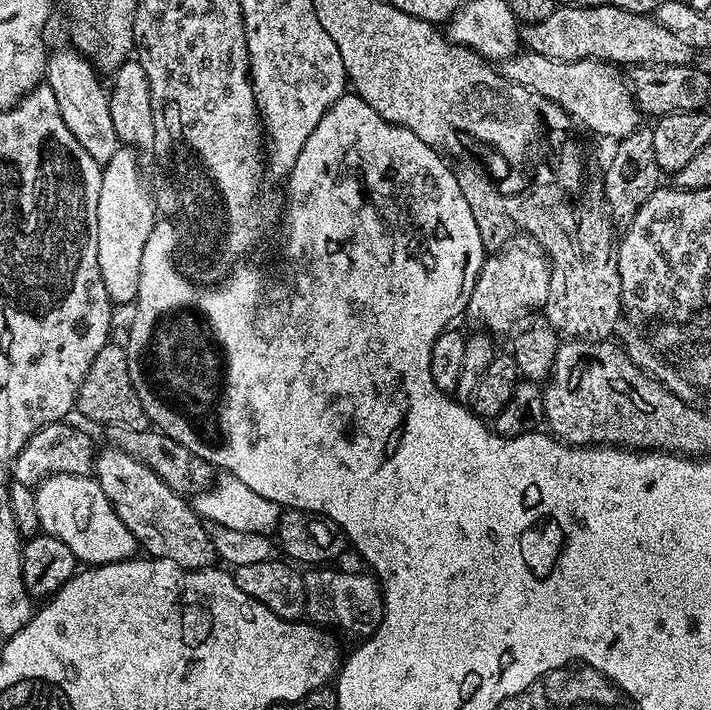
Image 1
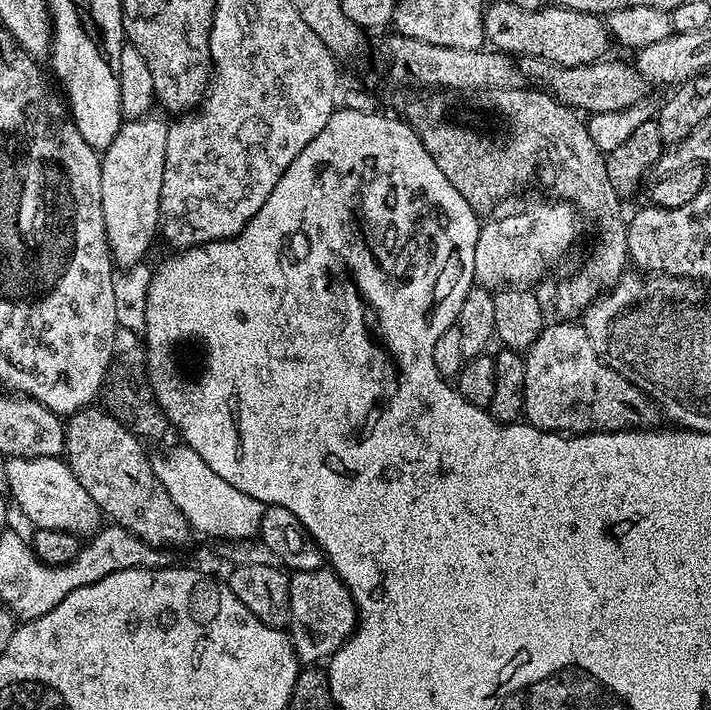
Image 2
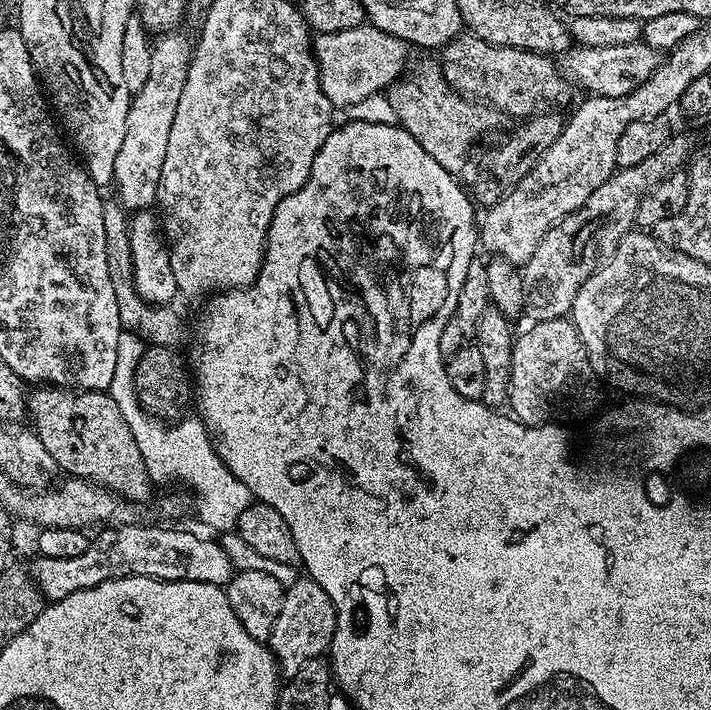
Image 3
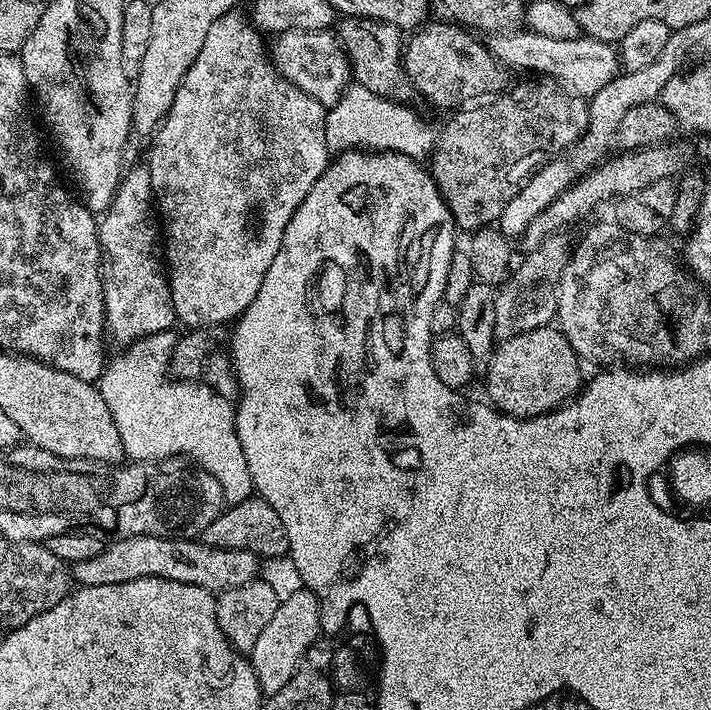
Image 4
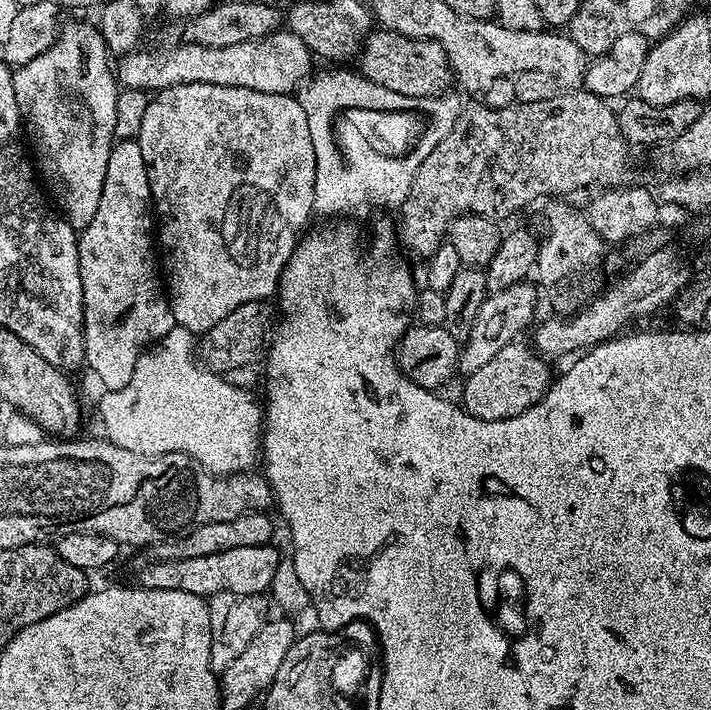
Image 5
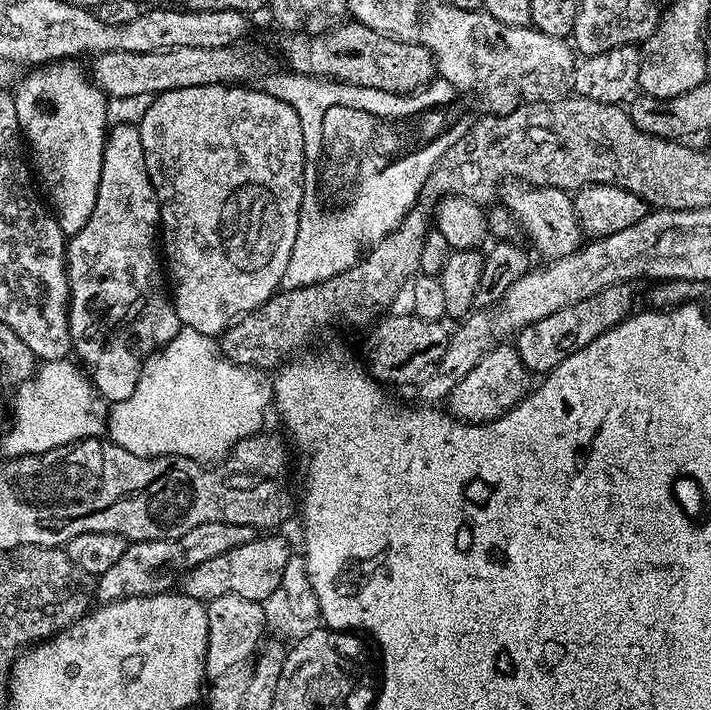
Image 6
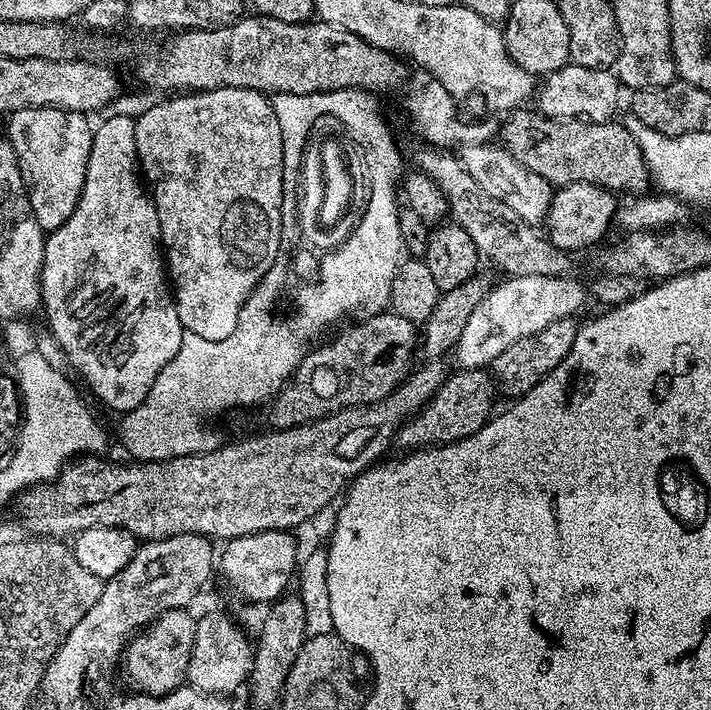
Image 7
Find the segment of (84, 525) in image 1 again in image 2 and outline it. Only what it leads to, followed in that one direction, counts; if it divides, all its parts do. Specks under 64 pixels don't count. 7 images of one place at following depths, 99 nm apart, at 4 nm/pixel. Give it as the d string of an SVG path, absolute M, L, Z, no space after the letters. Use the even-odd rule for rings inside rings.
M13 456L7 461L7 491L16 499L20 512L36 528L62 530L81 538L88 538L101 527L102 513L94 498L86 494L82 482L74 478L63 459L54 456L22 458Z

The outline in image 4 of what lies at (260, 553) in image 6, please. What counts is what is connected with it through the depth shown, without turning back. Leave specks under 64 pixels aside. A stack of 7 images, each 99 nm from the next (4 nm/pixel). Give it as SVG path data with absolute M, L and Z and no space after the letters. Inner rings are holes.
M131 536L105 543L104 549L86 562L71 565L70 572L79 587L114 586L138 578L166 578L202 586L213 594L230 592L234 586L246 586L257 579L261 561L252 552L237 548L211 548L199 539L172 540L168 536Z

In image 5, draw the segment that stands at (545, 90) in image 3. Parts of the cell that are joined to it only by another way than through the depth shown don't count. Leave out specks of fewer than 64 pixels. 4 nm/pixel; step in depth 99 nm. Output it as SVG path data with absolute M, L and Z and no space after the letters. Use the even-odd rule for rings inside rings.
M372 30L359 49L358 71L370 82L384 86L395 94L412 95L414 98L435 97L447 93L448 79L454 73L448 63L446 50L436 40L416 40L402 33L387 30Z

